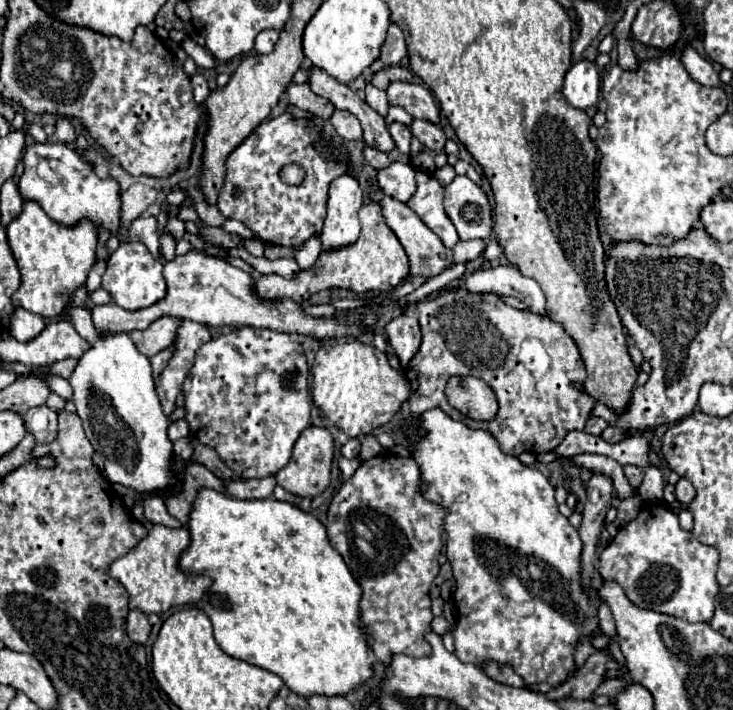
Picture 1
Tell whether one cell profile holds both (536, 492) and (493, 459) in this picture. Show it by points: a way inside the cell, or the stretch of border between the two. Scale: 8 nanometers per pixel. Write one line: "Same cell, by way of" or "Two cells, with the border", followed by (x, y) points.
Same cell, by way of (510, 480)

